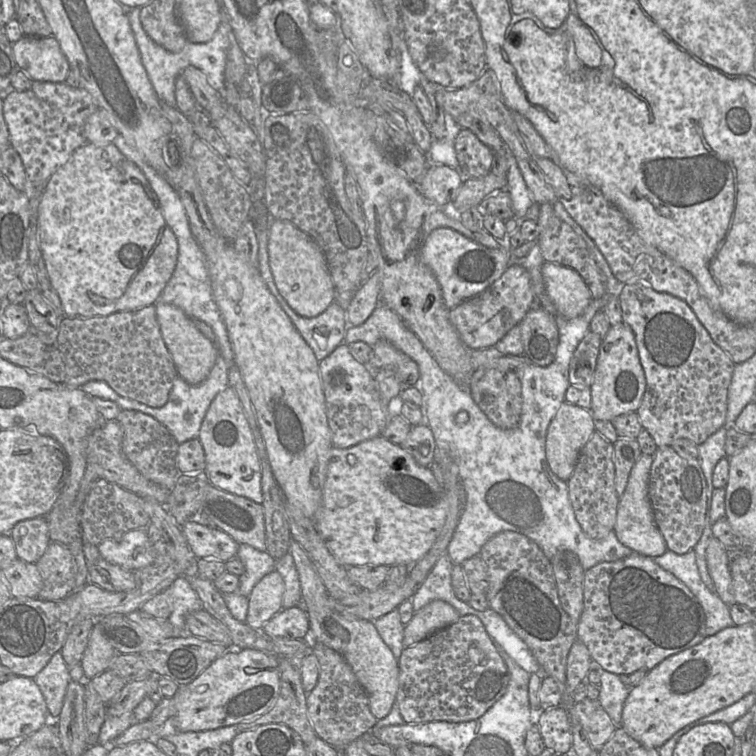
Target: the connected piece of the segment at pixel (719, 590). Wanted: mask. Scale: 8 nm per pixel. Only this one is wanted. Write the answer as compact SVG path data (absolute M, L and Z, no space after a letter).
M713 536L706 548L706 562L714 583L714 593L728 606L735 604L728 556L722 543Z

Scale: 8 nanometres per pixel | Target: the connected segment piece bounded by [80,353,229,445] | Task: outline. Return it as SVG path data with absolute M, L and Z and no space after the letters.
M220 353L209 376L198 385L191 385L177 376L174 381L167 403L160 408L153 408L141 402L125 398L115 392L108 383L101 380L92 380L80 387L90 397L99 397L114 401L122 410L135 410L150 415L162 423L180 445L188 440L198 439L202 422L214 398L229 388L228 367Z

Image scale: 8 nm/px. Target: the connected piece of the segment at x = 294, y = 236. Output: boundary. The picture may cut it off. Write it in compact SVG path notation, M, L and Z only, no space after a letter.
M273 218L269 227L268 255L275 284L289 306L300 316L312 318L336 299L336 290L321 247L292 222Z

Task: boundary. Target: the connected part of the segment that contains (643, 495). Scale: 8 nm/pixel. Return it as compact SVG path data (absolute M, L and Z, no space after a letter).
M641 454L631 469L628 482L619 498L614 532L619 542L638 553L651 558L667 551L665 540L658 529L649 498L649 477L653 455Z

